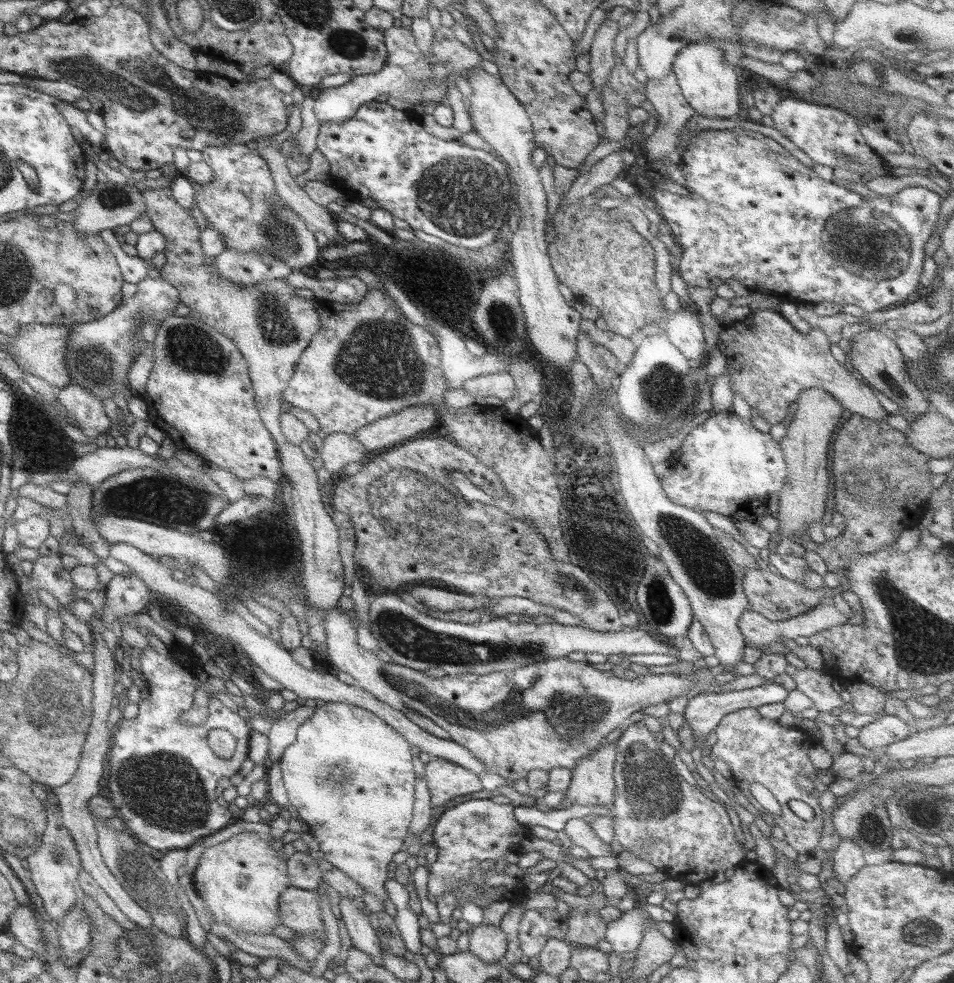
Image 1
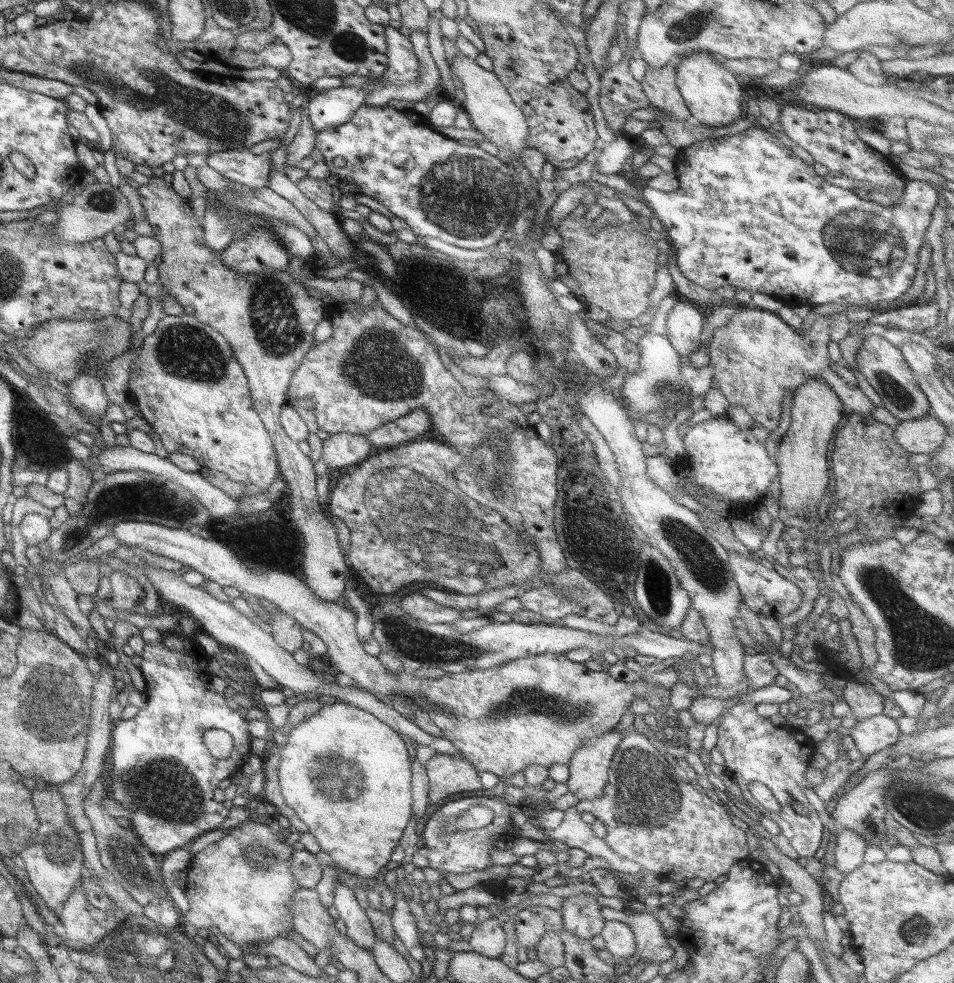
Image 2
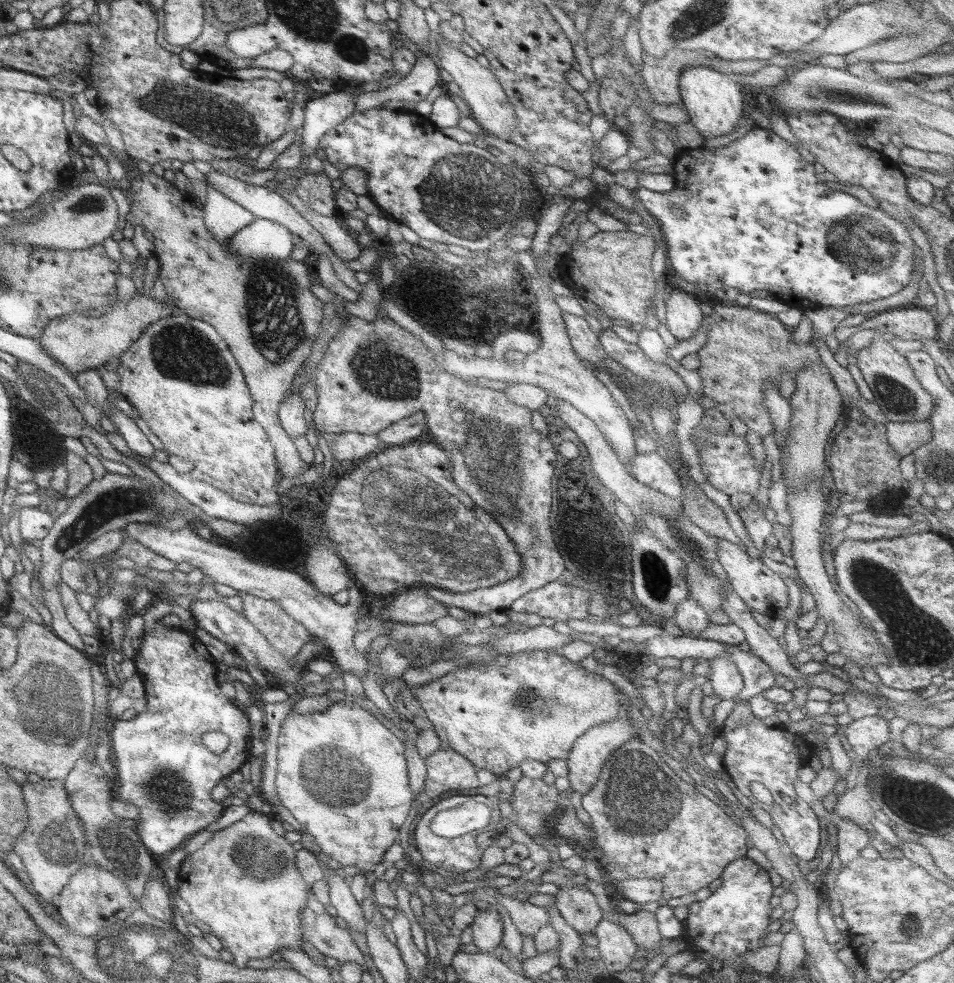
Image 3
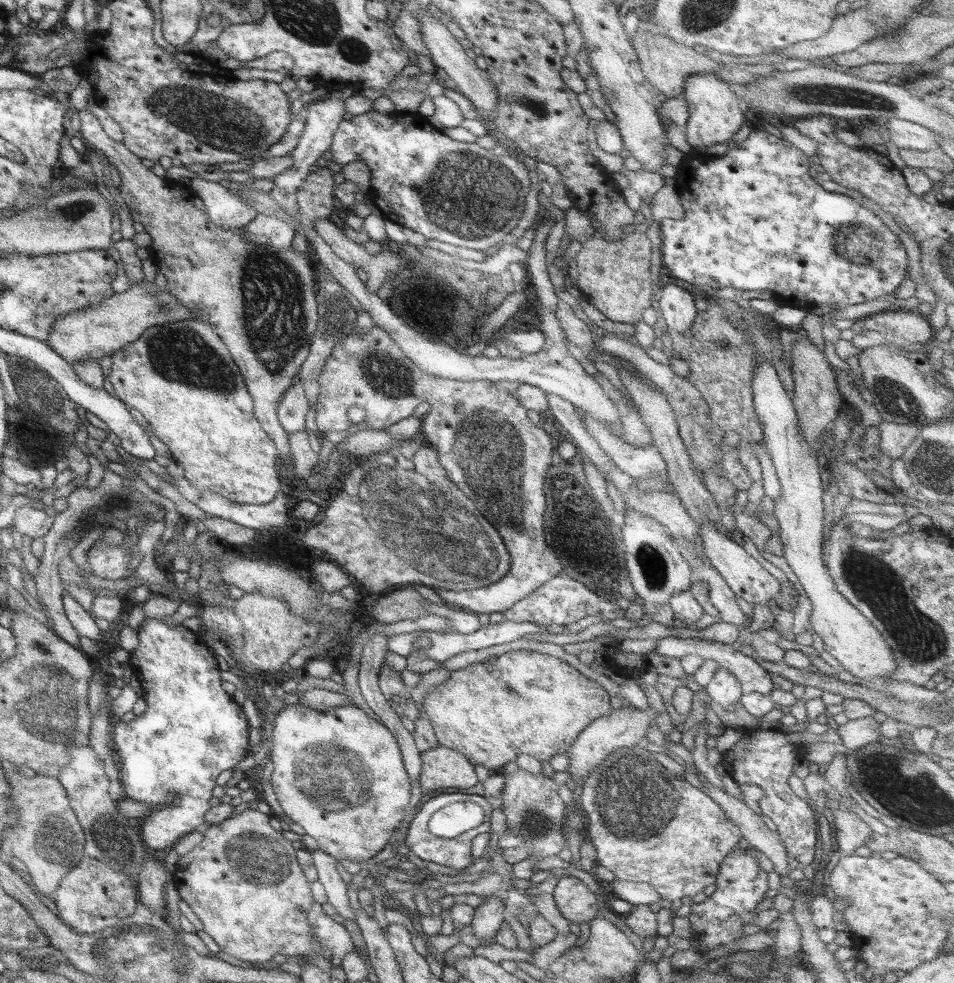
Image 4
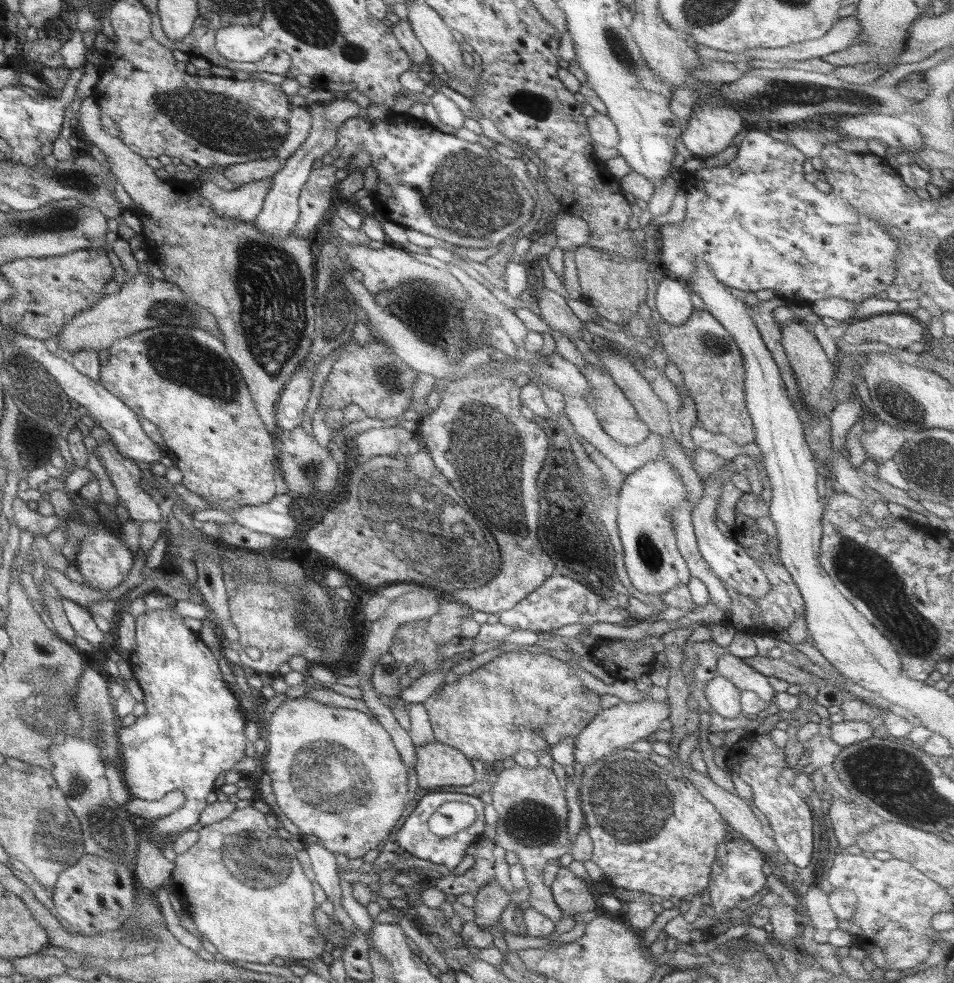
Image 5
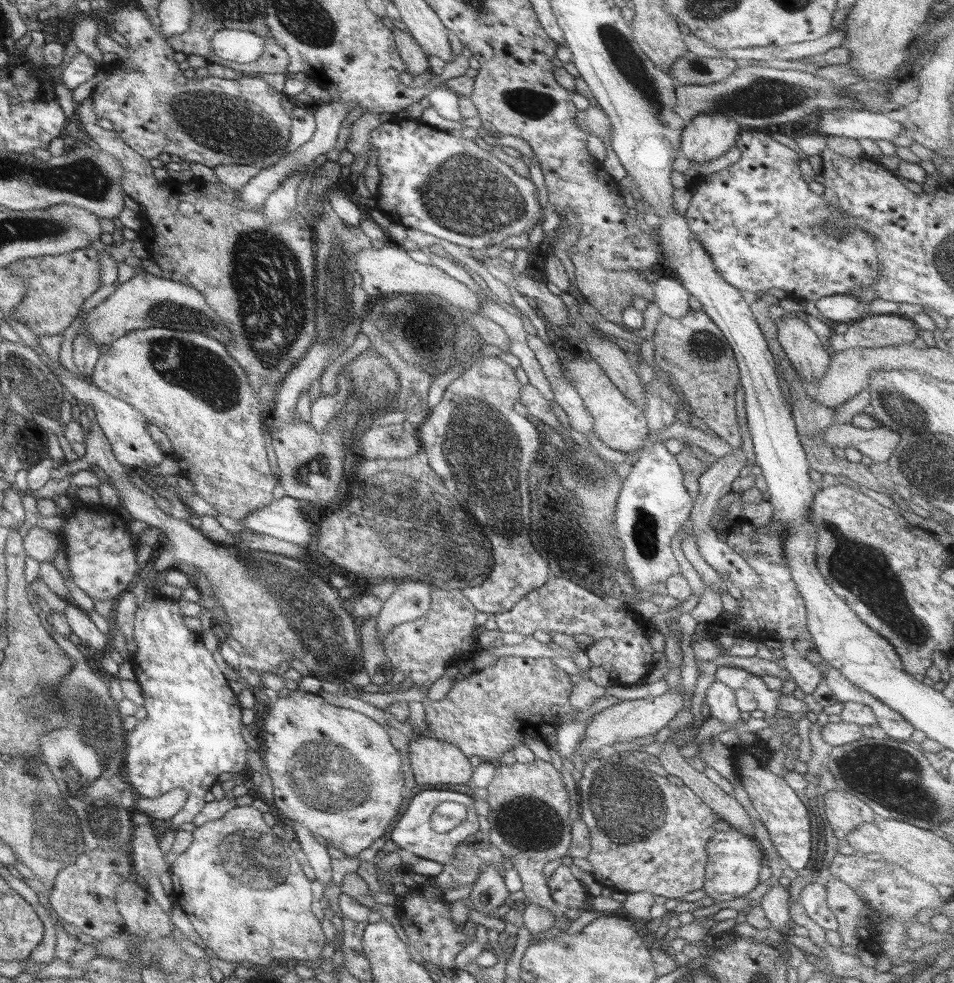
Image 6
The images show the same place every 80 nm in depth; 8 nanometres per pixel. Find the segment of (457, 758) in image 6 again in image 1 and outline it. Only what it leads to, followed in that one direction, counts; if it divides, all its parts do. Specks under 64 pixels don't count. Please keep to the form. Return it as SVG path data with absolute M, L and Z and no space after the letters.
M430 758L424 769L423 777L431 807L443 806L456 796L465 796L481 789L477 775L445 759Z

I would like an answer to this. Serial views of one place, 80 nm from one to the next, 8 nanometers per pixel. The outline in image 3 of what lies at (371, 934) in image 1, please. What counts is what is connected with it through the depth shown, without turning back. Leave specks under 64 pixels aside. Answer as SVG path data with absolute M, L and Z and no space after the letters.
M325 875L329 886L329 906L335 908L335 914L346 922L346 929L363 934L366 925L360 904L351 895L349 882L337 875Z

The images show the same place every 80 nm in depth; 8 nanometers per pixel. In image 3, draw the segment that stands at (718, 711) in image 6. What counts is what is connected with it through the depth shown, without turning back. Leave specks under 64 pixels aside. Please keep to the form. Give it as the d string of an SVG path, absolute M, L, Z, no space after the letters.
M721 654L708 662L710 667L709 678L713 695L721 701L733 700L737 692L742 691L742 678L735 670L729 656Z

